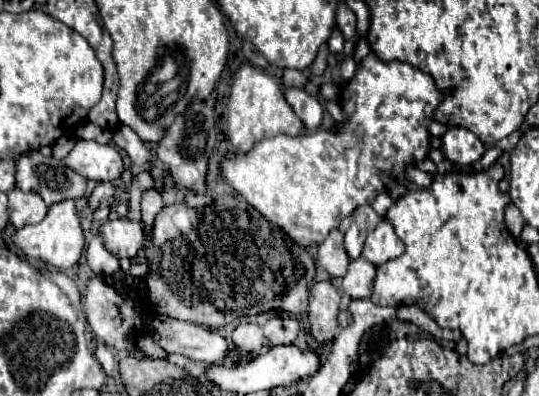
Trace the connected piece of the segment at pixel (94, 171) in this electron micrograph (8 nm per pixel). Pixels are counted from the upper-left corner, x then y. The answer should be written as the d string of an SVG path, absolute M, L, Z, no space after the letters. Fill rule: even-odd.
M81 139L65 159L65 165L91 181L117 181L123 173L123 167L117 167L119 159L121 155L113 145Z

